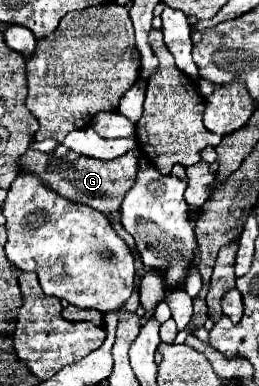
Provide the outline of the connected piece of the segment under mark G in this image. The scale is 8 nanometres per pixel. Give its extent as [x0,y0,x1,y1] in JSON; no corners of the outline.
[20,144,138,216]

